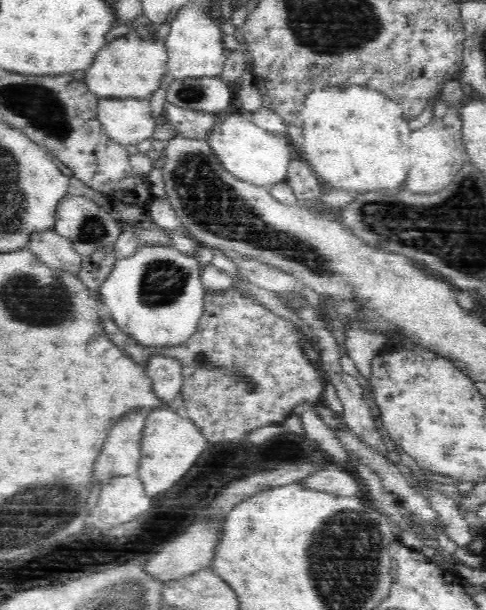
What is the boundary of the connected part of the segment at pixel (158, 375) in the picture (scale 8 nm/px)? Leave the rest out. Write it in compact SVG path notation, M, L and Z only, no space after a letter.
M156 355L148 358L144 369L150 378L152 393L164 403L164 407L176 406L182 385L179 363L163 355Z

